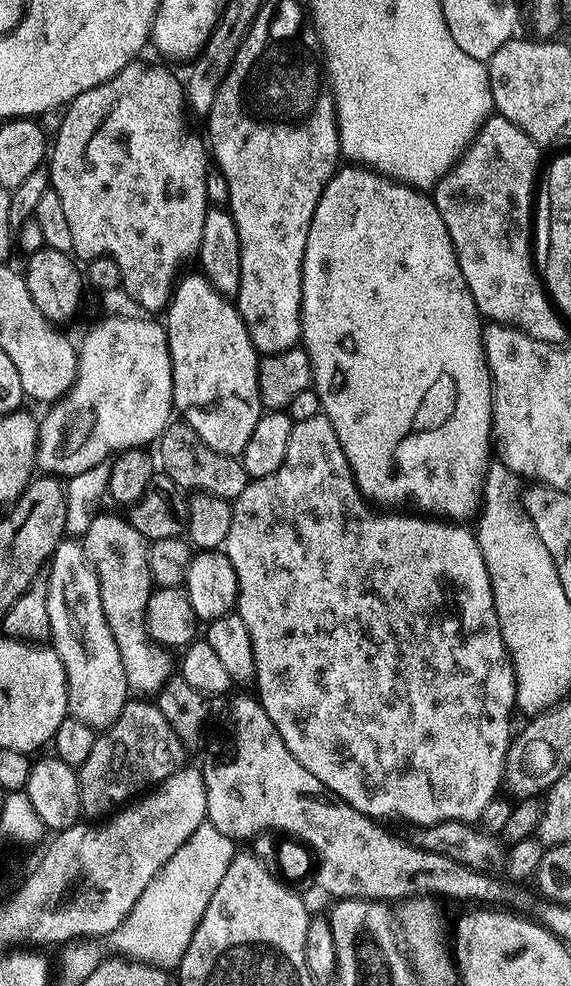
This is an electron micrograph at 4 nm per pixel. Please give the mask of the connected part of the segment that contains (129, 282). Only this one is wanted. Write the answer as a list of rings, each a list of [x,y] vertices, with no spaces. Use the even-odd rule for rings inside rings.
[[[140,63],[127,64],[125,68],[118,70],[118,74],[114,74],[114,78],[78,94],[78,98],[74,98],[72,103],[64,108],[62,130],[58,130],[58,134],[50,144],[50,187],[58,194],[58,199],[62,202],[62,211],[66,214],[66,223],[70,226],[70,235],[74,241],[72,252],[84,262],[96,260],[99,256],[110,256],[118,266],[118,270],[122,272],[120,283],[122,292],[125,292],[134,303],[141,304],[145,308],[143,309],[145,313],[160,314],[167,309],[172,299],[174,289],[178,284],[178,277],[181,275],[180,267],[187,260],[195,261],[200,255],[202,222],[206,222],[206,214],[210,207],[206,194],[210,152],[206,147],[205,137],[201,133],[199,136],[198,133],[188,129],[190,108],[186,103],[186,88],[181,77],[179,80],[174,73],[167,72],[156,64]]]

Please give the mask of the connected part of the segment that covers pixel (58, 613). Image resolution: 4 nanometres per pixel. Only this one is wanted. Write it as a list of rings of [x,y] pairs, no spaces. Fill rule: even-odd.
[[[62,539],[52,552],[46,575],[46,610],[50,610],[52,627],[50,644],[66,670],[68,711],[74,718],[86,722],[86,726],[97,730],[111,729],[130,699],[130,689],[122,666],[122,654],[118,654],[118,642],[114,642],[114,634],[110,634],[102,610],[96,571],[86,558],[83,543],[79,539]]]

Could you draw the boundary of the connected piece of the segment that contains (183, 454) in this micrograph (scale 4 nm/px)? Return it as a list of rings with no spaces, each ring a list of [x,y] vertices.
[[[176,418],[169,423],[160,436],[158,447],[160,447],[160,460],[158,456],[158,464],[159,467],[160,464],[164,467],[161,468],[163,475],[169,476],[182,490],[192,488],[191,491],[193,493],[205,492],[229,502],[236,500],[238,494],[242,494],[242,490],[246,490],[250,478],[239,459],[234,456],[224,456],[218,450],[206,446],[206,442],[202,442],[202,438],[198,438],[196,431],[189,424],[184,423],[183,419]]]

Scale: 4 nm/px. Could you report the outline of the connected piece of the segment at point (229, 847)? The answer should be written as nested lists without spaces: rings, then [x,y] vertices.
[[[207,822],[200,824],[174,858],[158,870],[150,886],[142,890],[142,898],[134,902],[130,914],[115,928],[114,936],[120,939],[117,953],[156,968],[179,969],[186,946],[190,946],[190,938],[194,938],[194,930],[202,922],[206,906],[210,906],[210,898],[214,898],[214,890],[218,890],[237,851],[237,845],[222,830]]]

